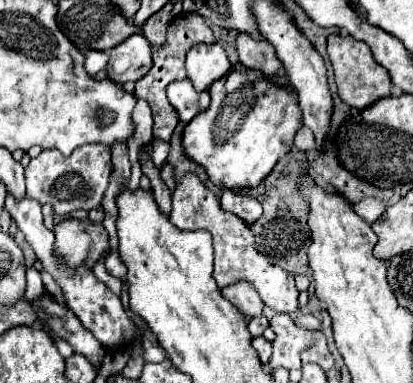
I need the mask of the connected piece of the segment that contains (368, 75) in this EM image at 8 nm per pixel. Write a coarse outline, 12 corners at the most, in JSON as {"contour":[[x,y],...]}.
{"contour":[[331,34],[339,98],[363,110],[391,94],[365,42]]}

